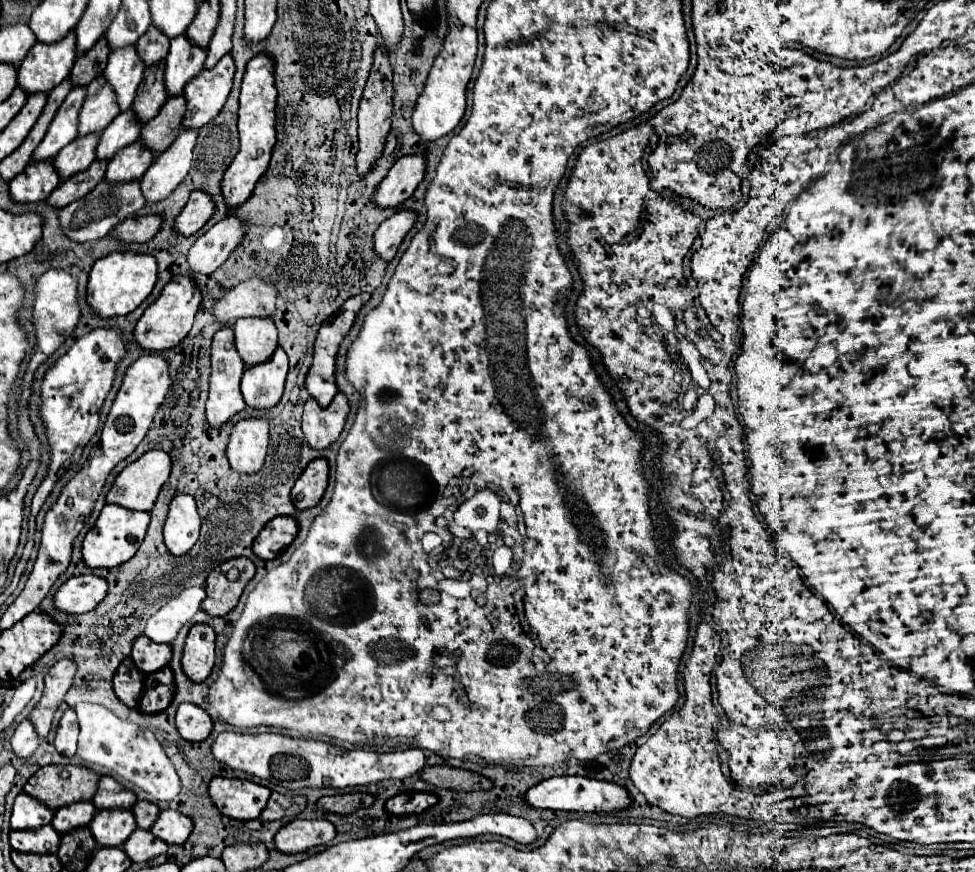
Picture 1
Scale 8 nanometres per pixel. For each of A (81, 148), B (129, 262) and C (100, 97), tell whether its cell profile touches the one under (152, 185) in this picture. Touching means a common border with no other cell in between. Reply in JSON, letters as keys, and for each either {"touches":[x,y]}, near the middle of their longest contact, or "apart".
{"A":"apart","B":"apart","C":"apart"}

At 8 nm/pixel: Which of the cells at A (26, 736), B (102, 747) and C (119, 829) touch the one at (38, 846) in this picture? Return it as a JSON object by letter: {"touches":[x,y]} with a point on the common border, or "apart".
{"A":"apart","B":"apart","C":"apart"}

